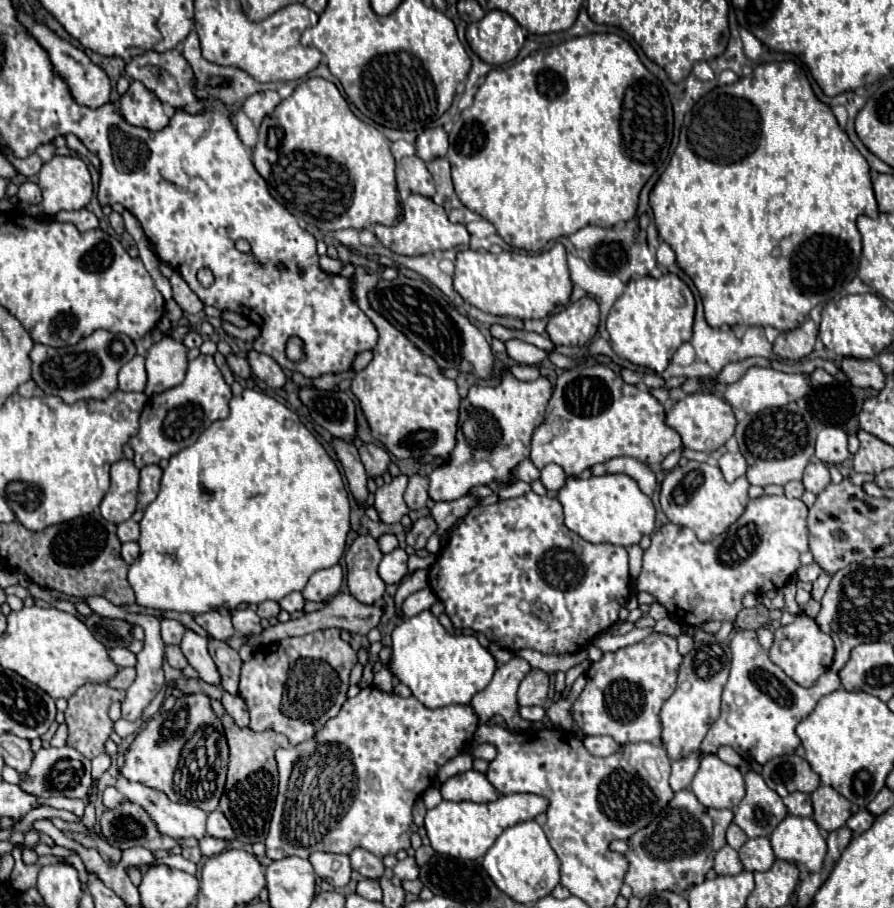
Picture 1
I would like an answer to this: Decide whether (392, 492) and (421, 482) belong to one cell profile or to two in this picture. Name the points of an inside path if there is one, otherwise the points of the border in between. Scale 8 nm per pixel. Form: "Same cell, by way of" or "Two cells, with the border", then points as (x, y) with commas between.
Two cells, with the border (409, 478), (406, 487), (406, 492), (403, 496), (404, 501), (406, 502), (406, 505), (408, 506), (409, 510)

